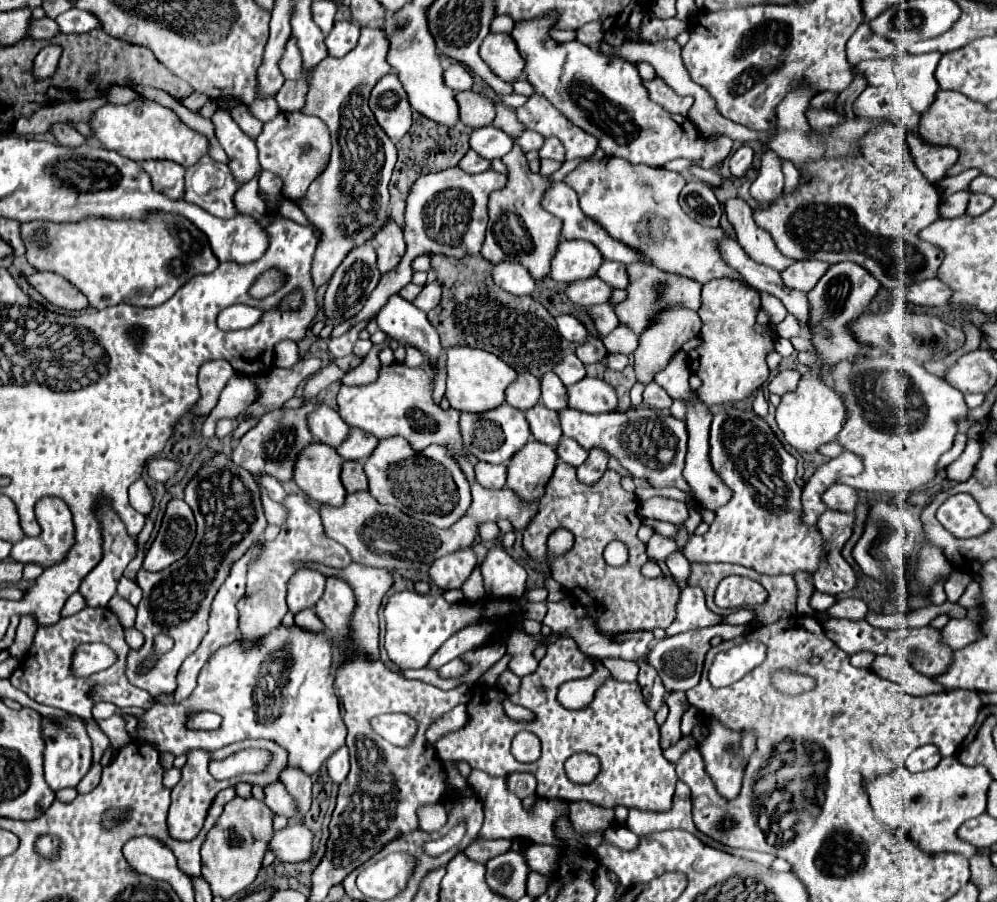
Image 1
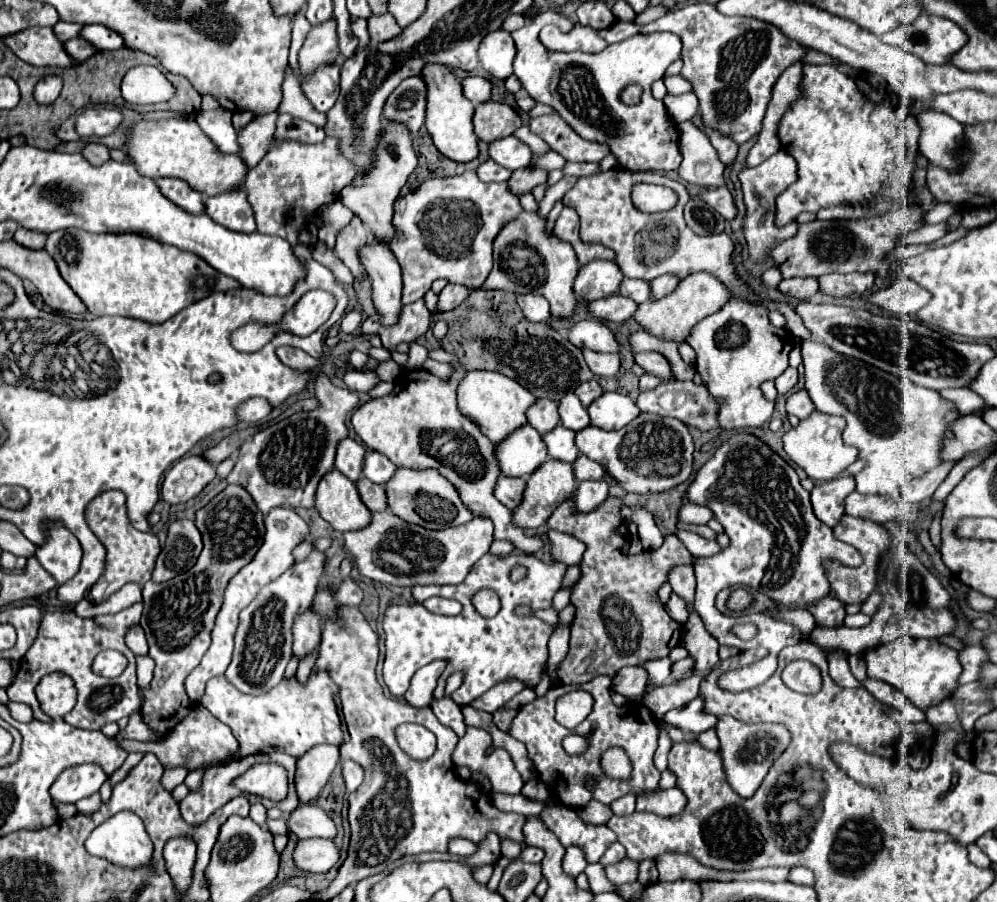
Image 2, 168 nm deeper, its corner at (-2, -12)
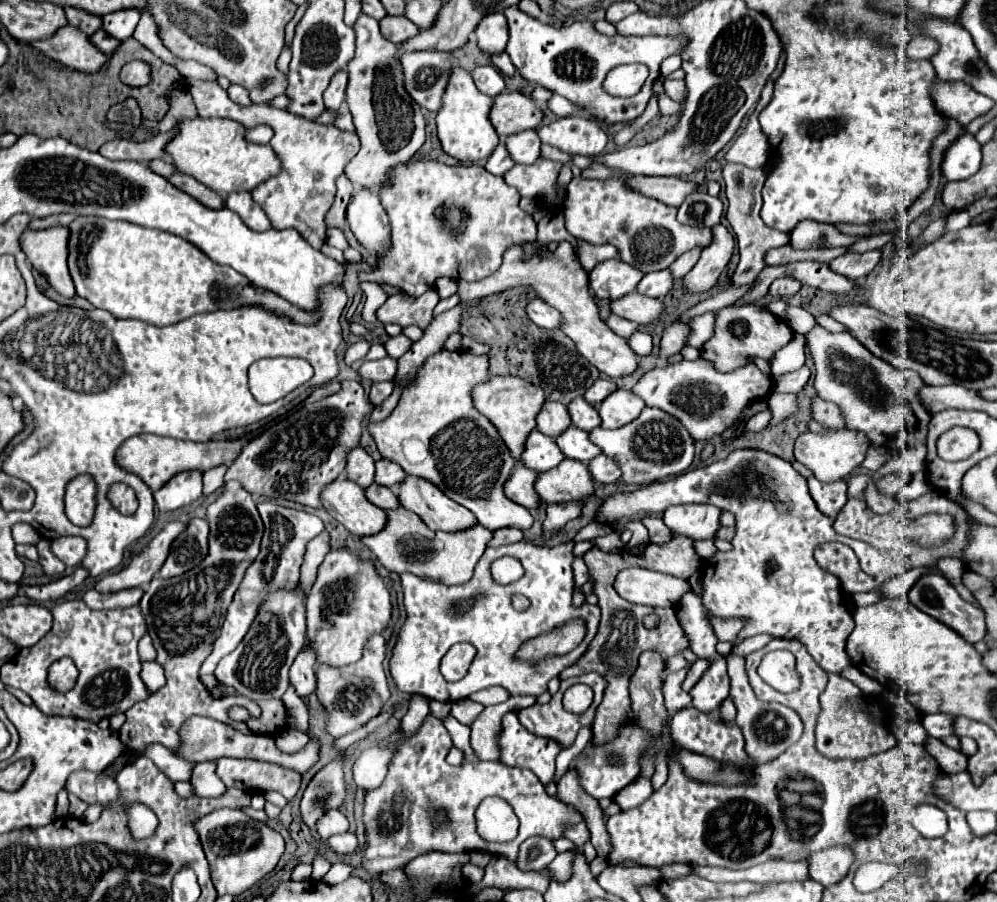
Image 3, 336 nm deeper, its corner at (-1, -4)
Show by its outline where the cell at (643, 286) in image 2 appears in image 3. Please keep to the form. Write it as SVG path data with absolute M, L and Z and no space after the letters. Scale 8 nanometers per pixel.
M660 270L660 272L648 272L642 276L638 282L638 292L652 296L652 298L662 298L670 292L672 288L672 276L670 270Z

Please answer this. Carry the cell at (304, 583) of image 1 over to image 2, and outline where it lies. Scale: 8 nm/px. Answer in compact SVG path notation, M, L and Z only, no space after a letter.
M303 612L299 620L295 620L295 632L293 632L293 654L297 660L303 660L305 656L313 654L319 648L321 642L321 620L315 616L315 612Z

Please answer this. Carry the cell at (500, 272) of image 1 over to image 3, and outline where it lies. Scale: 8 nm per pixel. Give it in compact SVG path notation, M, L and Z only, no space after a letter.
M542 298L528 300L526 314L536 326L542 326L542 328L558 328L560 324L560 312L548 306Z

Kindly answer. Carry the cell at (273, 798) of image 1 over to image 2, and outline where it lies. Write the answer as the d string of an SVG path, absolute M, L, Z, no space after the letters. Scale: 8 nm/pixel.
M299 806L291 818L289 828L299 838L335 838L337 826L333 818L319 806Z

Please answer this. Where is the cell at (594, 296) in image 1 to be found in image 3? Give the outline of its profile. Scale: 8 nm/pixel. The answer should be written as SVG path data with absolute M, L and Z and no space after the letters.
M630 292L630 296L622 296L622 300L612 300L610 308L612 308L612 314L616 316L634 320L638 324L650 324L660 316L662 302L658 298Z

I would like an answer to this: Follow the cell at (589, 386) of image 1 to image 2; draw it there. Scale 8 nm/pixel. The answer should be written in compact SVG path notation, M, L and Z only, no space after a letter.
M605 392L595 404L591 404L591 408L587 408L587 412L591 416L591 424L603 430L619 430L641 414L629 396L619 392Z

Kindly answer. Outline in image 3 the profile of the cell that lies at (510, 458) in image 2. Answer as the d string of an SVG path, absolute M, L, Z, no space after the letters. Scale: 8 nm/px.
M534 430L530 432L528 440L526 440L526 448L522 452L522 464L530 470L536 472L546 472L550 468L554 468L556 464L560 464L564 460L564 454L560 452L558 444L554 438Z

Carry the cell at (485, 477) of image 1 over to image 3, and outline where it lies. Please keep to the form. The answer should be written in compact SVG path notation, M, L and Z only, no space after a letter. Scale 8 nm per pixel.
M518 464L514 468L514 472L510 474L510 478L504 484L504 492L510 500L514 500L516 504L524 506L524 508L536 508L540 504L540 498L534 490L534 480L536 480L536 472L526 468L524 464Z

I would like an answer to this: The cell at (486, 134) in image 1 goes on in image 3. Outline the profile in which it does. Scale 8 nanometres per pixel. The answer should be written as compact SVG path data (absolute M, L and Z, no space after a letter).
M524 130L504 138L506 150L518 164L532 164L540 158L540 140L536 130Z

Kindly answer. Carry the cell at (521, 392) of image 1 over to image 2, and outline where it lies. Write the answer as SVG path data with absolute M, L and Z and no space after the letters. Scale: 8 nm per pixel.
M537 400L537 404L527 410L527 420L539 434L547 434L561 424L559 404L551 400Z

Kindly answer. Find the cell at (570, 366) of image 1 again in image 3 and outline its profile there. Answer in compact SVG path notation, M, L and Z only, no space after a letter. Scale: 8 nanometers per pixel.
M598 378L584 394L584 400L592 406L598 406L610 392L616 390L616 384L612 380L604 380L604 378Z

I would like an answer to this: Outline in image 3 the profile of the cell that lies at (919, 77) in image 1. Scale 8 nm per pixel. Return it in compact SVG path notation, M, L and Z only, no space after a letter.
M966 128L946 150L942 160L942 174L946 180L964 180L980 170L980 144Z

